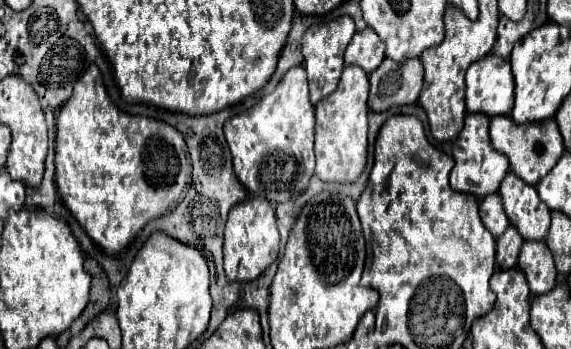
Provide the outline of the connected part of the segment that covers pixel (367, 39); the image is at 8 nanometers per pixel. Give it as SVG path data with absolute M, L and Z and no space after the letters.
M366 27L364 31L356 31L356 35L352 37L352 43L344 51L344 63L358 65L366 73L372 73L386 57L384 49L386 47L378 39L378 35L370 27Z

